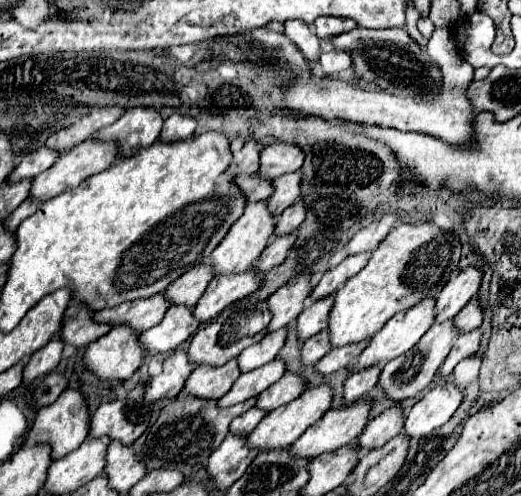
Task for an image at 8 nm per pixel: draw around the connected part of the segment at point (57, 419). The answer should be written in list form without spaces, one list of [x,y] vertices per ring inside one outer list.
[[[67,389],[65,393],[61,393],[61,397],[55,403],[45,405],[37,411],[35,423],[27,433],[27,443],[49,443],[53,447],[53,459],[59,459],[61,455],[75,451],[87,439],[89,419],[91,415],[83,393],[79,389]]]

